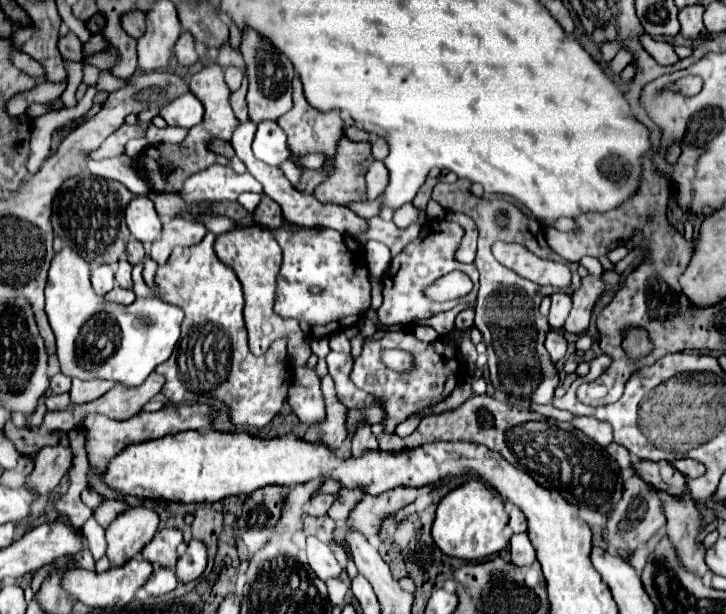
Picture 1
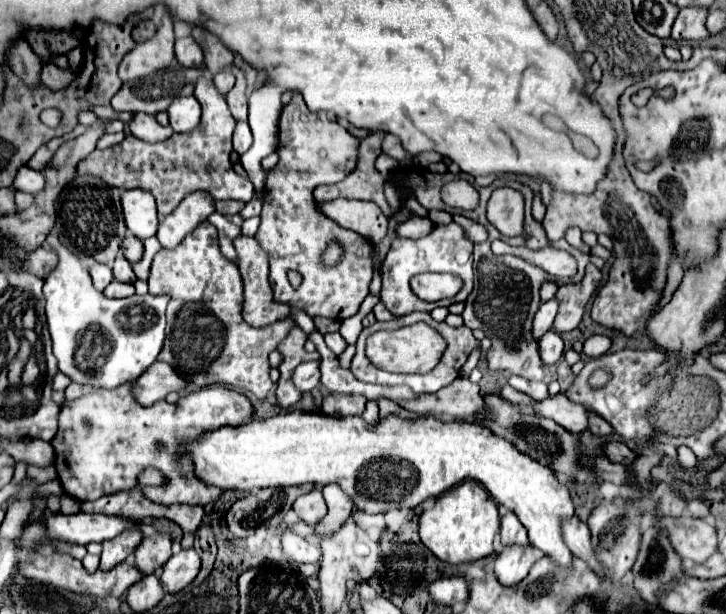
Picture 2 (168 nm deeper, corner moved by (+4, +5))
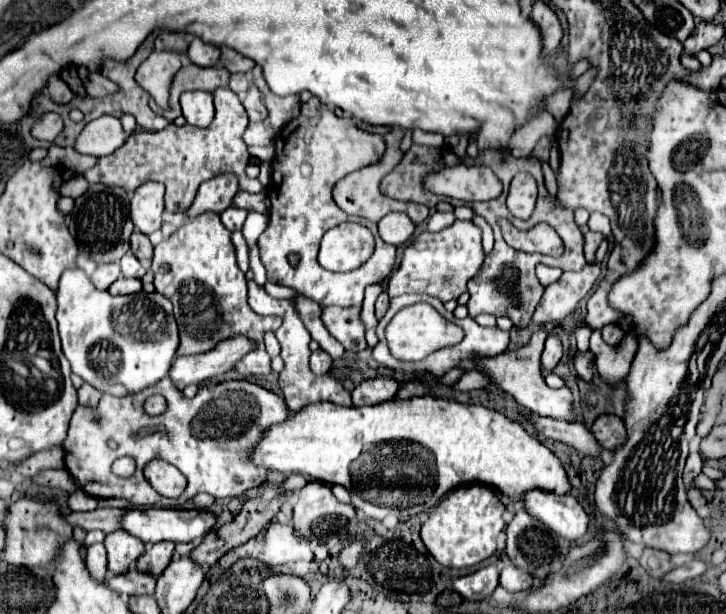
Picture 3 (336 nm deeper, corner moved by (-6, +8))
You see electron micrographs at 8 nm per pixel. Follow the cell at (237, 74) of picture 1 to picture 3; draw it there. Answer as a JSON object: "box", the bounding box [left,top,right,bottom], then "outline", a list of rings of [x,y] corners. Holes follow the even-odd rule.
{"box":[228,75,248,97],"outline":[[[232,75],[232,77],[230,77],[230,83],[228,83],[228,87],[230,87],[230,89],[236,93],[236,95],[244,97],[244,93],[246,93],[246,89],[248,89],[246,75]]]}

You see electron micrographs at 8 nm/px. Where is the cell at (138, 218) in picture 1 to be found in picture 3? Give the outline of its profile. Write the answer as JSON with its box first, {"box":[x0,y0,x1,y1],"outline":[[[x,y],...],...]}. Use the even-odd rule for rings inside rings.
{"box":[130,183,164,235],"outline":[[[144,183],[136,189],[130,201],[130,219],[144,235],[162,227],[164,213],[164,187],[162,183]]]}

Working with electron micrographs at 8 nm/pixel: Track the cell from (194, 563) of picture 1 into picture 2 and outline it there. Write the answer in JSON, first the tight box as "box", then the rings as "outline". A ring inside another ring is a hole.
{"box":[160,548,200,594],"outline":[[[194,548],[182,550],[180,554],[174,554],[164,564],[162,574],[160,574],[160,582],[162,582],[162,586],[166,586],[166,590],[170,594],[180,592],[196,578],[198,570],[200,570],[200,556],[196,554],[196,550]]]}

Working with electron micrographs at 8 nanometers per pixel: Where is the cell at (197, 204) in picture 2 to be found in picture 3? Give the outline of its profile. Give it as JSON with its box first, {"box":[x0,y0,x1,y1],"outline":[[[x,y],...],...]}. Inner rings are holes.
{"box":[184,175,238,219],"outline":[[[218,175],[218,177],[210,179],[208,183],[202,183],[202,185],[210,185],[210,191],[198,189],[194,203],[184,213],[188,219],[194,219],[206,211],[222,213],[224,209],[230,207],[232,197],[238,193],[238,181],[234,175]]]}

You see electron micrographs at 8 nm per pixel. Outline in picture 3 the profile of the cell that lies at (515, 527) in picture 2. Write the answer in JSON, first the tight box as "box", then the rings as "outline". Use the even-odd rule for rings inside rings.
{"box":[506,509,560,579],"outline":[[[520,509],[508,523],[506,535],[506,553],[510,561],[532,573],[536,579],[544,579],[552,571],[552,563],[560,559],[552,531],[524,509]]]}

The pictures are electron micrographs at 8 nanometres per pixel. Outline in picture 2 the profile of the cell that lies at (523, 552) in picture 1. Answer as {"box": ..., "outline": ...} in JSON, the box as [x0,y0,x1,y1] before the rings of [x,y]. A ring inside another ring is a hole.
{"box":[494,546,544,586],"outline":[[[506,546],[494,564],[494,574],[500,584],[504,586],[516,586],[522,582],[530,570],[530,566],[544,556],[538,548],[528,546],[528,548],[518,548],[518,546]]]}

